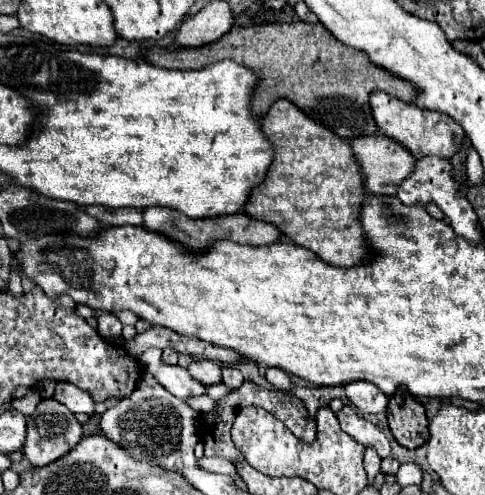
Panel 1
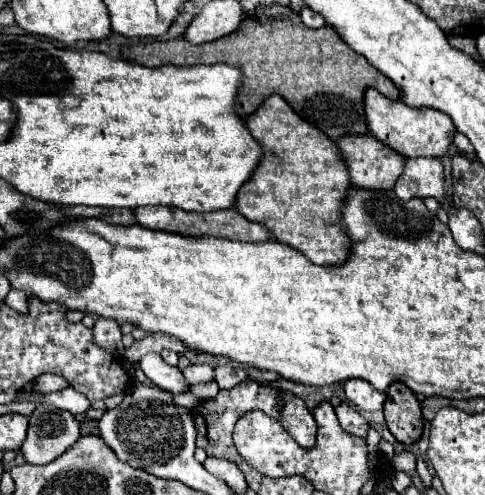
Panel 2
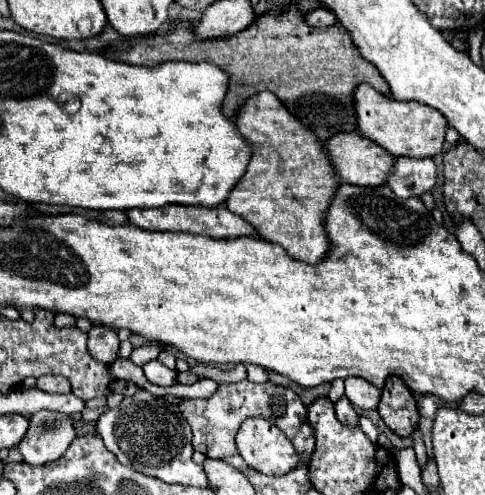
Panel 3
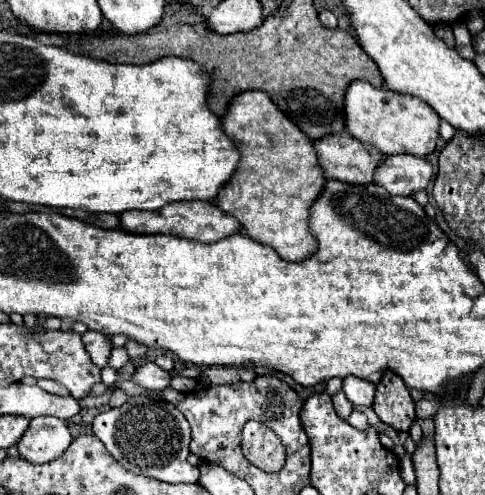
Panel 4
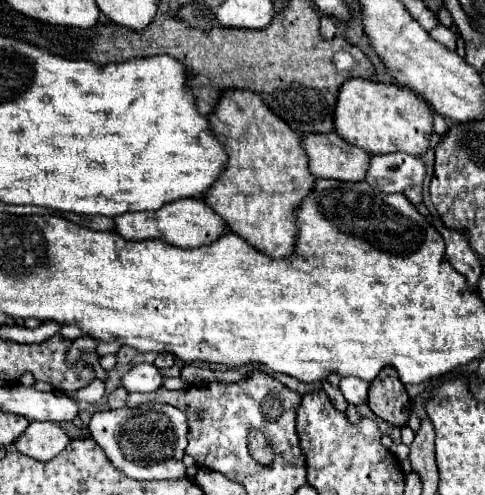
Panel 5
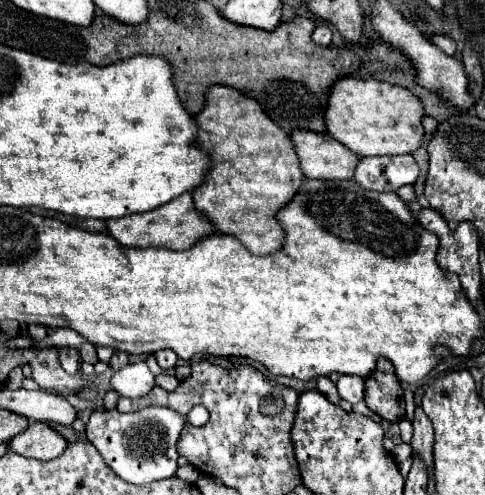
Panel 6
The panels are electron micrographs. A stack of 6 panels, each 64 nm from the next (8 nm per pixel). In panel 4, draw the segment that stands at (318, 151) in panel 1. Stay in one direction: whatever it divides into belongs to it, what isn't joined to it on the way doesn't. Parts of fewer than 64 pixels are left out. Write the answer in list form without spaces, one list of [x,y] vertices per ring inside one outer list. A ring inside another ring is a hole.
[[[248,90],[248,92],[236,94],[228,104],[226,114],[222,116],[222,128],[224,128],[226,136],[238,148],[240,164],[236,166],[232,180],[228,180],[228,184],[224,184],[224,188],[220,188],[218,196],[214,198],[214,204],[222,212],[234,216],[240,222],[242,234],[250,236],[252,240],[256,240],[260,244],[274,248],[280,258],[292,260],[292,262],[304,260],[316,248],[316,240],[308,232],[308,210],[324,186],[324,176],[318,168],[318,160],[312,150],[312,140],[308,136],[304,136],[296,128],[296,124],[292,124],[272,104],[268,94],[264,96],[264,92],[260,92],[260,90]]]

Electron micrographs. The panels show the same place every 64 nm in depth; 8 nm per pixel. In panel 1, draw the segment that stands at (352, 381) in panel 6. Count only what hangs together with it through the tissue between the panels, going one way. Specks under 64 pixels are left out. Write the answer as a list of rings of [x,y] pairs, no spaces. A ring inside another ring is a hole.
[[[350,382],[344,386],[348,400],[362,412],[362,414],[380,414],[386,410],[388,396],[380,392],[372,382]]]

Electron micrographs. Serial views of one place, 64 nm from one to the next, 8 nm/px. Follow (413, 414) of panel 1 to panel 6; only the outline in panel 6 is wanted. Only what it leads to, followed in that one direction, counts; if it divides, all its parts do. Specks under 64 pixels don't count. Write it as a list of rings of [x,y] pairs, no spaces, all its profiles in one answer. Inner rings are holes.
[[[378,360],[374,372],[364,380],[364,402],[384,420],[398,422],[404,416],[404,392],[388,360]]]

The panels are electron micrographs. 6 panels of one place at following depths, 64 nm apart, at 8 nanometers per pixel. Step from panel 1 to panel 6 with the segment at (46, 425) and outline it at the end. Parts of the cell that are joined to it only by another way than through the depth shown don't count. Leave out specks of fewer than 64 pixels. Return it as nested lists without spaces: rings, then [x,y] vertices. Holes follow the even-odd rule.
[[[36,422],[30,428],[26,428],[22,434],[14,436],[10,440],[10,448],[26,458],[36,458],[42,462],[58,458],[66,450],[68,442],[56,434],[50,426]]]

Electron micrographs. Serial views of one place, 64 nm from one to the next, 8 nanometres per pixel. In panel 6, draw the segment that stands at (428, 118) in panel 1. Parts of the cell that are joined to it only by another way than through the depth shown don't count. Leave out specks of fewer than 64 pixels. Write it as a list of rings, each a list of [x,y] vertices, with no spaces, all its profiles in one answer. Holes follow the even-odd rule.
[[[344,76],[332,84],[332,92],[328,92],[328,108],[324,114],[326,134],[334,136],[340,144],[344,144],[350,152],[356,152],[358,156],[384,156],[384,154],[408,154],[414,152],[422,142],[422,124],[420,118],[424,116],[420,100],[406,88],[392,86],[388,82],[378,80],[358,80]]]

